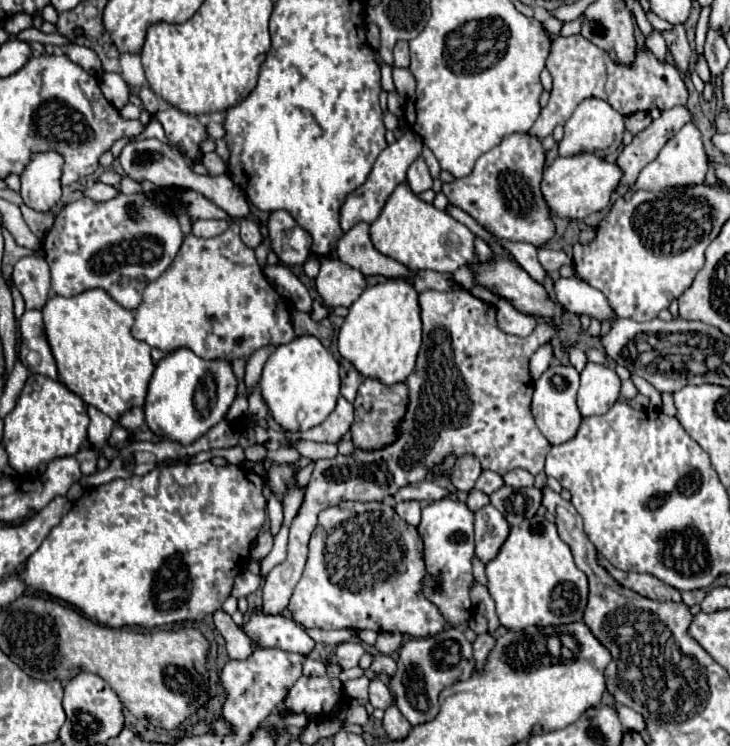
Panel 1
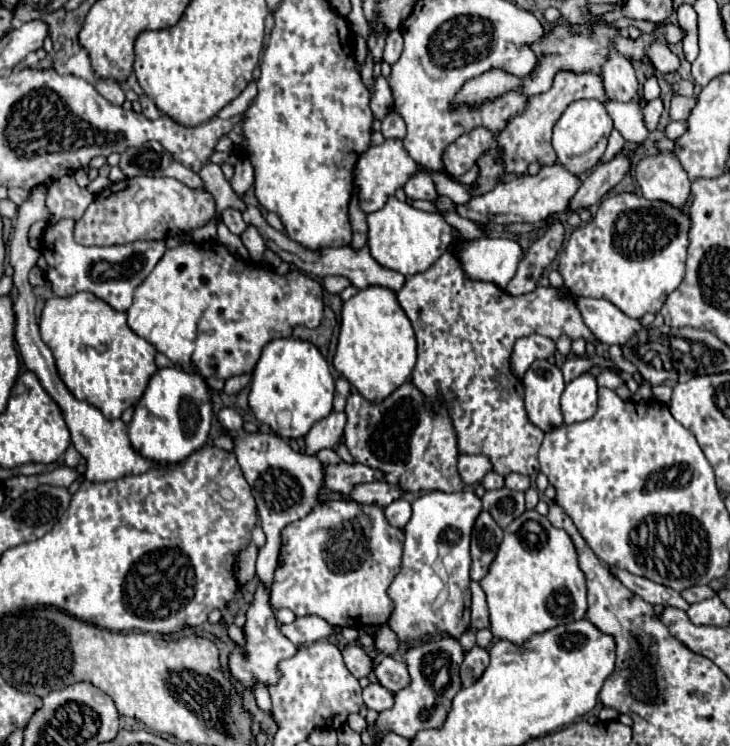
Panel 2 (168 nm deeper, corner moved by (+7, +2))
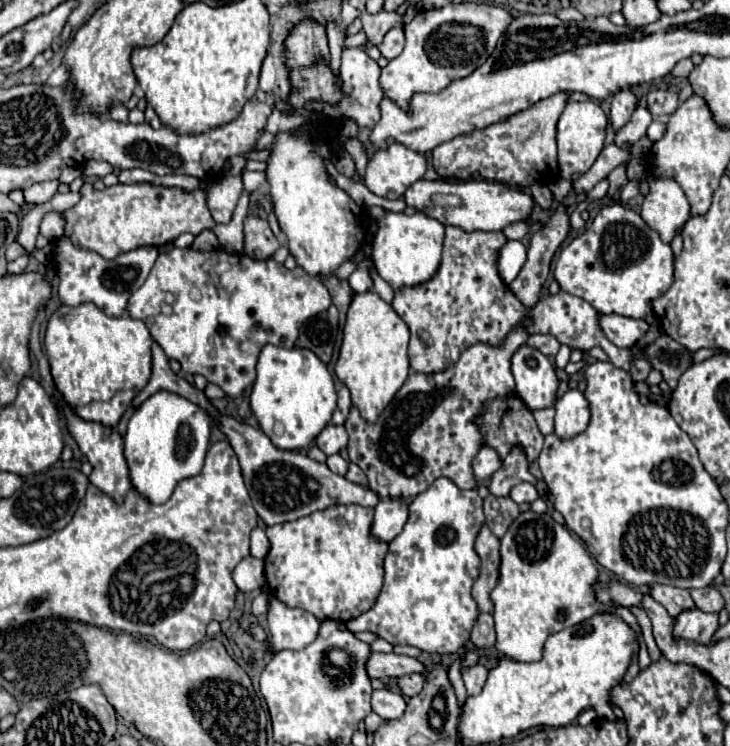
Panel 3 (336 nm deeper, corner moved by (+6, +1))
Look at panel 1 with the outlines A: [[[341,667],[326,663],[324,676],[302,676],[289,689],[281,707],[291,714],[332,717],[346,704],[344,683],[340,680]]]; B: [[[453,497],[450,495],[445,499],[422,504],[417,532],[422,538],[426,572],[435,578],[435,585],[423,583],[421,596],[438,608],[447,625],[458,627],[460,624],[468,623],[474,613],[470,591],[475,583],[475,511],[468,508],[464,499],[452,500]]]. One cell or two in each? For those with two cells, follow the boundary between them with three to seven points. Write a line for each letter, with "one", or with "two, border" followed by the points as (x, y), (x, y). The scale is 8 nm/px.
A: one
B: one

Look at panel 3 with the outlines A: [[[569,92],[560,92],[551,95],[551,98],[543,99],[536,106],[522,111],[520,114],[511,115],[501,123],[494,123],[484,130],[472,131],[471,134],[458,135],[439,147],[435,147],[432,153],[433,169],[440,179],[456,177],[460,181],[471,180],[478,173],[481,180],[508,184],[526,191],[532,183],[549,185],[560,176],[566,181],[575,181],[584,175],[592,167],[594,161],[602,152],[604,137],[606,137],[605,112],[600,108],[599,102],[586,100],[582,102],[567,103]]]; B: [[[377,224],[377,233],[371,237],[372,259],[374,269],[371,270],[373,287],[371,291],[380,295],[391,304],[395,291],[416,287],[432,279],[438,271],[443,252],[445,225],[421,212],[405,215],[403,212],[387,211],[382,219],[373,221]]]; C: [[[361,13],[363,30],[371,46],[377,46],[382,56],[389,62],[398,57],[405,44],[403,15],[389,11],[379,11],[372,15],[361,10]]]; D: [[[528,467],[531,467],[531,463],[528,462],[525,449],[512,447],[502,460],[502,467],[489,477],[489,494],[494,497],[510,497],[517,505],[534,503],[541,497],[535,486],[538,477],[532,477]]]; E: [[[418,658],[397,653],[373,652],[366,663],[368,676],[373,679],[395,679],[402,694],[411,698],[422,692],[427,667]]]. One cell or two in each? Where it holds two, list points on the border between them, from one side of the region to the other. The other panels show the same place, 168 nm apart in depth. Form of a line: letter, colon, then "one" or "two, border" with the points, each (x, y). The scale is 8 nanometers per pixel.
A: two, border (567, 103), (556, 122), (556, 161), (558, 172), (561, 175)
B: two, border (375, 269), (385, 281), (394, 292)
C: two, border (402, 26), (397, 24), (392, 26), (383, 35), (377, 46)
D: two, border (534, 484), (527, 481), (519, 482), (509, 491), (509, 496)
E: two, border (424, 674), (412, 672), (394, 678)

